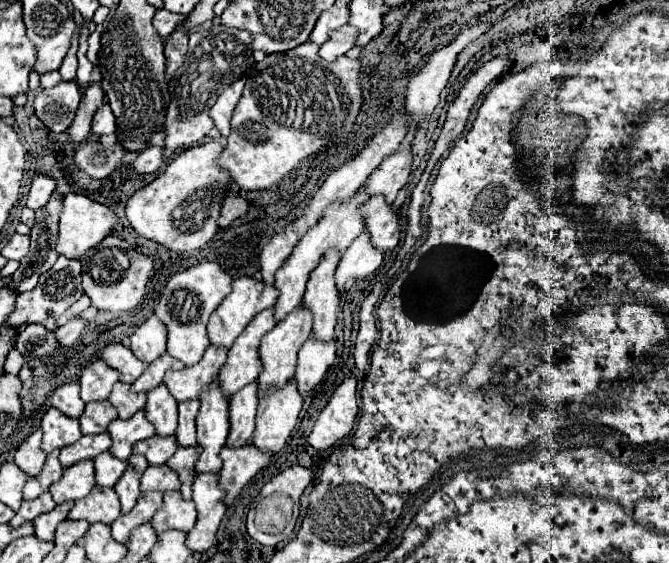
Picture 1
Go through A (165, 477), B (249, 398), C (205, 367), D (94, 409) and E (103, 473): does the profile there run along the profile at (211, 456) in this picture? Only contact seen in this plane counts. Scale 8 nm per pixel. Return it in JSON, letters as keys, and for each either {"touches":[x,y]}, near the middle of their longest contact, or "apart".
{"A":"apart","B":{"touches":[228,422]},"C":{"touches":[208,390]},"D":"apart","E":"apart"}

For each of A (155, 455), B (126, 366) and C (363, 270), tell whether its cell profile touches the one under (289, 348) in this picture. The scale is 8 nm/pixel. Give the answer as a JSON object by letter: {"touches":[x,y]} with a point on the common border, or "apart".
{"A":"apart","B":"apart","C":"apart"}

